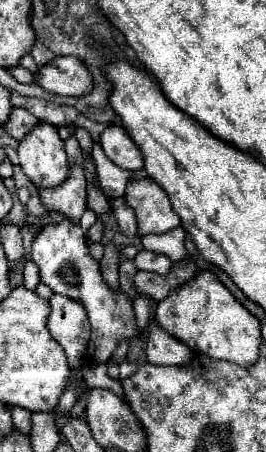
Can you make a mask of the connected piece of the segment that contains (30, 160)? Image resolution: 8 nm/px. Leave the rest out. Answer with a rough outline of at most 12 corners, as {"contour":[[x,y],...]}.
{"contour":[[51,123],[19,143],[19,165],[37,189],[69,177],[65,143]]}

